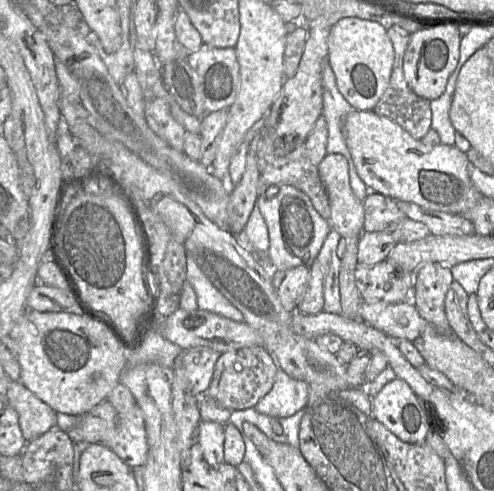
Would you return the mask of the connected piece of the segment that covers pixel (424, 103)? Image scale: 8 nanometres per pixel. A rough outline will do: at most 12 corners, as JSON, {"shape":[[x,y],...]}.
{"shape":[[386,31],[394,62],[388,86],[372,111],[393,120],[414,139],[431,128],[430,101],[404,78],[410,33]]}

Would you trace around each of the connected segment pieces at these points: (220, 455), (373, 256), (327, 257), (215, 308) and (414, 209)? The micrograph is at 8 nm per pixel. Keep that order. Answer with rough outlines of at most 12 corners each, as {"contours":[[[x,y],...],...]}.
{"contours":[[[201,421],[196,433],[206,462],[224,461],[225,425]],[[364,231],[358,264],[385,260],[396,244],[392,233]],[[332,228],[317,255],[323,273],[323,311],[342,313],[341,235]],[[191,257],[186,280],[198,309],[237,322],[241,311],[221,294]],[[397,201],[407,218],[425,224],[432,235],[475,234],[464,216]]]}

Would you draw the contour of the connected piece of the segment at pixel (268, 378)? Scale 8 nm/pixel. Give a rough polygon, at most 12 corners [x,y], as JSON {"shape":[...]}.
{"shape":[[263,346],[220,354],[204,395],[253,408],[278,366]]}

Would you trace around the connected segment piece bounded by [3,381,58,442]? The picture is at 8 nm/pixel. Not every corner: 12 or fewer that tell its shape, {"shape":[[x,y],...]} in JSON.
{"shape":[[20,381],[3,398],[25,442],[58,428],[56,413]]}

